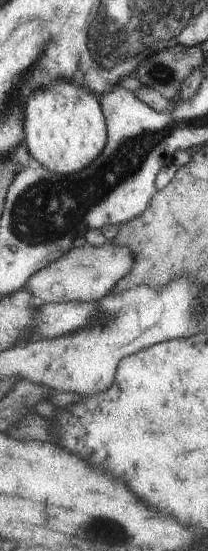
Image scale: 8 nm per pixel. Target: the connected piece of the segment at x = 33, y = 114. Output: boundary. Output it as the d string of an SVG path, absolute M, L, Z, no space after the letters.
M68 80L55 81L31 95L24 109L26 148L40 165L52 173L70 176L82 172L98 160L107 147L107 117L101 98L86 88Z

